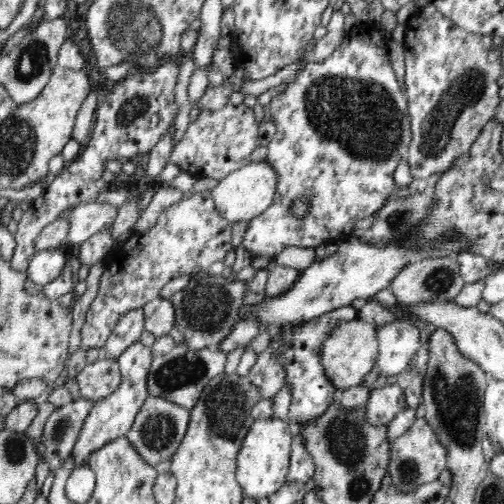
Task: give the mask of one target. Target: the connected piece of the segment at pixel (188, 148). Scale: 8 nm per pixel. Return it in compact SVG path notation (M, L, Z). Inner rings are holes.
M244 103L225 104L215 111L202 111L186 128L181 140L172 147L170 162L194 178L208 176L222 180L231 172L250 163L250 154L256 148L258 138L257 115Z

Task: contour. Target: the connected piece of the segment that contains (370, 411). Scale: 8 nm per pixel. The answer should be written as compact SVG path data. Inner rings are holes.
M398 383L372 388L366 401L366 421L372 425L386 425L407 408L404 391Z

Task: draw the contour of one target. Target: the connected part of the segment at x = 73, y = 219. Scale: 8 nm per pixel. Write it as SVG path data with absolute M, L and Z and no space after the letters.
M95 201L74 206L66 215L70 223L67 244L82 245L104 228L110 228L118 215L118 209L110 203Z

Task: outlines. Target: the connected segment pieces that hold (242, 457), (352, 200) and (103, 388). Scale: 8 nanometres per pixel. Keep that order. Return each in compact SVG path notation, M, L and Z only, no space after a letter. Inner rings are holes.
M276 417L259 418L250 426L242 448L238 450L236 479L244 496L260 500L278 492L287 481L291 454L292 431L288 420Z
M370 22L357 23L345 34L342 44L334 50L324 62L312 62L311 60L298 72L294 82L288 84L286 89L272 98L270 101L270 113L276 126L276 133L267 145L267 161L274 167L277 174L277 192L274 194L273 204L257 218L248 223L242 246L247 253L255 257L277 256L282 250L290 246L316 249L328 243L340 243L352 236L357 220L370 218L378 213L383 206L386 206L389 195L398 188L393 179L394 171L400 160L406 156L412 138L411 118L407 111L407 96L405 91L400 89L396 74L390 65L388 57L388 39L385 38L385 30L380 25ZM296 198L306 198L311 208L307 211L304 219L296 219L292 215L292 205Z
M97 360L87 364L76 379L81 398L95 403L118 388L121 381L118 361Z

